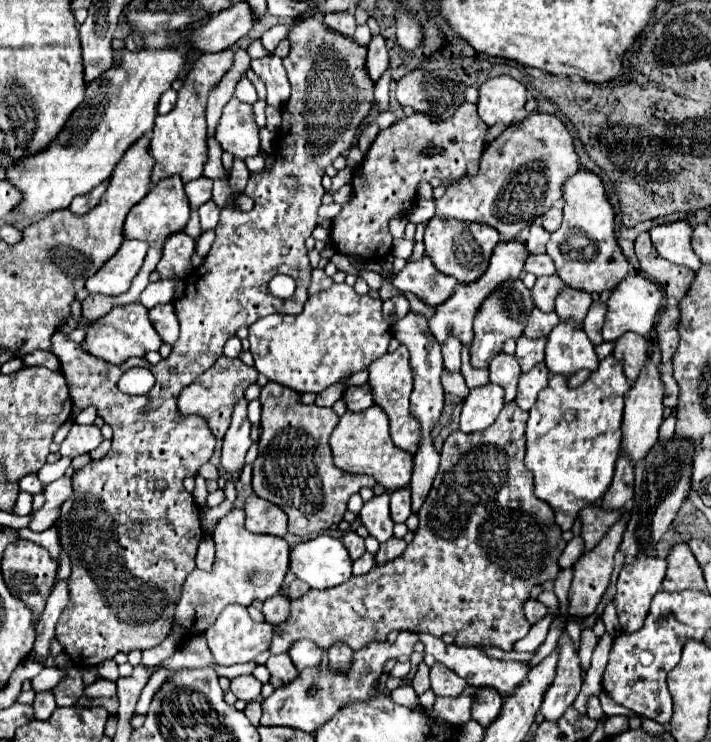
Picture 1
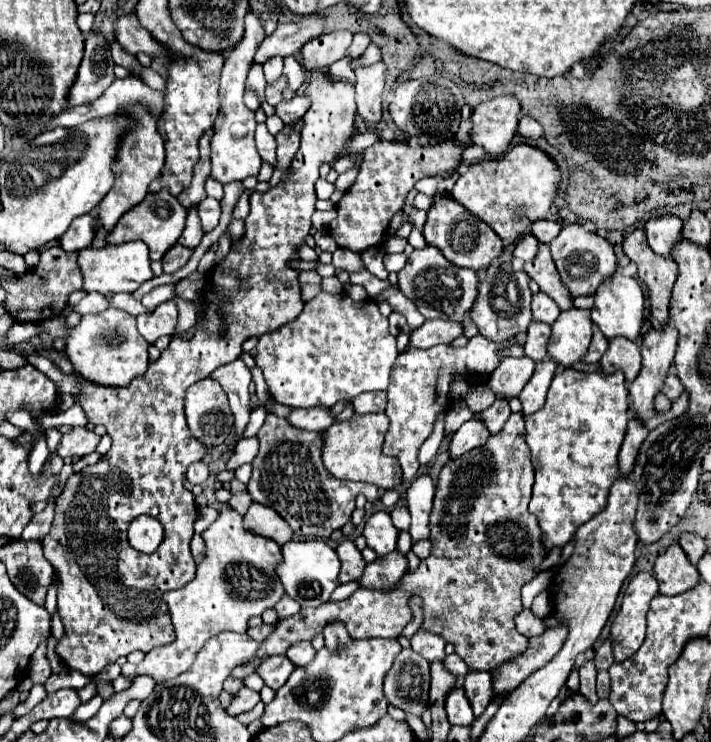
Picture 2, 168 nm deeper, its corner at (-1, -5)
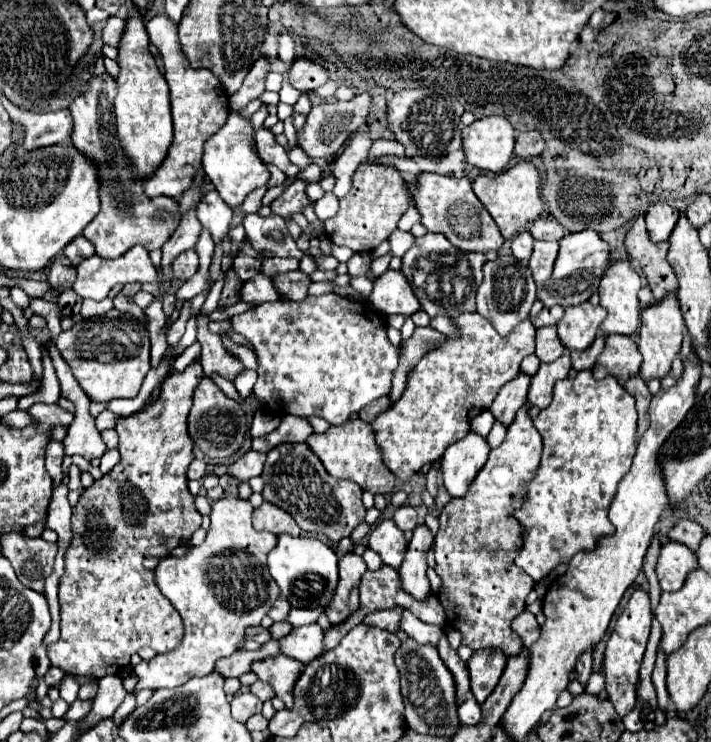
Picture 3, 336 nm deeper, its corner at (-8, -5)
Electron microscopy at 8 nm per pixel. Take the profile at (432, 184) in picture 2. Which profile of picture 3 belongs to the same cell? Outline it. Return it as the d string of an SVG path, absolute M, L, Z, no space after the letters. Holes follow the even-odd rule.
M387 155L373 162L394 165L407 182L418 175L422 175L422 169L418 169L418 166L411 159L400 159L394 155Z

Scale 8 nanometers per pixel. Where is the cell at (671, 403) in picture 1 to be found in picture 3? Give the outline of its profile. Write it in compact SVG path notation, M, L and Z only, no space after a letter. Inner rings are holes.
M676 357L676 361L672 363L672 369L670 369L670 373L668 373L668 377L664 377L664 381L662 381L662 389L668 389L668 387L672 387L680 377L682 377L682 371L684 371L684 367L682 367L682 361Z

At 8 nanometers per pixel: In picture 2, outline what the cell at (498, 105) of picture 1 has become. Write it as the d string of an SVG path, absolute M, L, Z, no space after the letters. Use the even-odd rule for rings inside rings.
M495 97L477 105L471 115L471 145L481 145L491 159L501 157L515 137L519 113L521 107L515 97Z

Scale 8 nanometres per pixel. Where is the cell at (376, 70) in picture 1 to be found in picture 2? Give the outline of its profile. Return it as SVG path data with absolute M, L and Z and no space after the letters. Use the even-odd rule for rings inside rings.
M379 61L375 65L355 71L357 75L357 113L363 119L377 123L381 119L381 95L385 85L385 65Z

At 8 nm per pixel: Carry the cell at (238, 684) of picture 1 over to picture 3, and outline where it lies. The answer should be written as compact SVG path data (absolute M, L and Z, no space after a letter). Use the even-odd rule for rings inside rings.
M252 693L234 695L232 699L232 717L240 723L246 723L248 717L252 717L254 713L260 713L260 709L262 709L262 701Z

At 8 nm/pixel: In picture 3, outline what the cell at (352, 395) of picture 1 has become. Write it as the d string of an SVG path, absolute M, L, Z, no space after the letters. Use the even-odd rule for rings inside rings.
M380 397L380 399L372 401L372 403L368 403L368 405L360 411L360 419L372 423L380 413L384 413L384 411L388 411L388 409L390 409L390 397Z

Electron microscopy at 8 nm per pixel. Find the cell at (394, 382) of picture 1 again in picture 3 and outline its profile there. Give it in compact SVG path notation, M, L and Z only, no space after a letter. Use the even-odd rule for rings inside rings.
M478 313L462 315L462 317L454 319L454 323L460 327L462 337L460 339L448 339L442 347L426 353L418 361L418 365L408 373L406 387L404 387L400 401L396 401L392 405L392 409L388 409L380 417L376 417L376 421L372 423L376 437L378 437L378 445L382 449L384 463L402 481L410 481L426 463L436 461L450 443L464 437L470 431L472 417L480 415L482 411L486 411L492 405L500 387L520 373L522 359L526 355L534 353L536 329L530 321L522 321L520 325L516 325L516 329L508 337L498 335L492 329L492 325L484 317L480 317Z

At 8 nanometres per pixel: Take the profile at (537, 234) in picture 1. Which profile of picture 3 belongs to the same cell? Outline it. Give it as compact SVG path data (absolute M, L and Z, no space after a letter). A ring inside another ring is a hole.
M520 233L514 237L512 241L512 255L518 259L518 261L528 261L530 255L532 255L532 249L534 249L534 237L530 233Z

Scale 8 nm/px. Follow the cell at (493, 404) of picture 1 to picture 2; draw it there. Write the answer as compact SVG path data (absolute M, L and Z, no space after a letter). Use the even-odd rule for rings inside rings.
M471 419L471 421L463 423L459 427L459 431L451 437L451 443L449 443L449 459L461 457L463 453L467 453L467 451L471 451L475 447L485 445L487 439L489 439L489 431L487 431L487 427L481 421Z

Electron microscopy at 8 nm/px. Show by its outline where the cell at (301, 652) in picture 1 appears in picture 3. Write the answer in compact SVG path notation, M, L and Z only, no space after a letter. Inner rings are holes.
M318 623L296 627L282 639L284 641L282 653L302 663L308 663L314 657L320 657L320 653L324 653L322 639L324 639L324 633Z

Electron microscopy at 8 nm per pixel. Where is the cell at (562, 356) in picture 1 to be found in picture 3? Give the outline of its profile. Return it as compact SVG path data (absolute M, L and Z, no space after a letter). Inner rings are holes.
M588 301L580 303L576 307L566 307L564 317L558 321L558 337L560 337L562 345L568 351L584 351L584 349L588 349L588 345L592 345L592 341L596 339L598 325L604 321L604 317L606 317L606 311L600 305L592 307Z

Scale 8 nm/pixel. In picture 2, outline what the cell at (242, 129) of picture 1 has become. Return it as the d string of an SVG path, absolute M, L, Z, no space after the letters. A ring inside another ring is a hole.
M249 13L245 17L245 37L243 41L229 53L225 59L225 67L221 73L221 87L219 87L219 115L213 125L213 137L211 137L211 173L209 177L219 181L221 185L227 185L231 181L243 181L245 177L257 177L261 169L261 157L255 147L255 115L249 111L243 103L243 87L249 73L249 67L253 63L253 55L259 47L259 43L265 39L265 31L261 21Z

